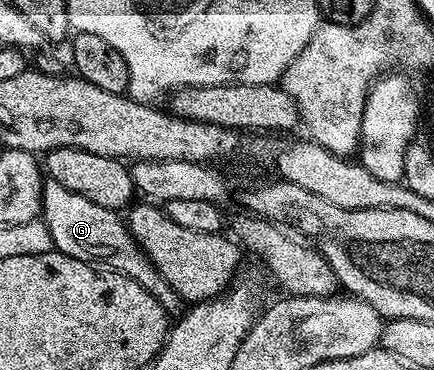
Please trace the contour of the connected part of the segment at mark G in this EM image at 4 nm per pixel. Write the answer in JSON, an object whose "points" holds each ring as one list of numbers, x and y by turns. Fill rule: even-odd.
{"points":[[44,178,41,220,48,227,54,250,77,261,94,263,108,271,128,275,165,308,180,306,178,293,167,284,165,277,161,277,161,273,157,273,147,254,139,248,119,211,105,209,105,205,97,205,89,201,89,197,81,197,81,193,73,193,71,189,65,189,65,185,57,185,57,181]]}

